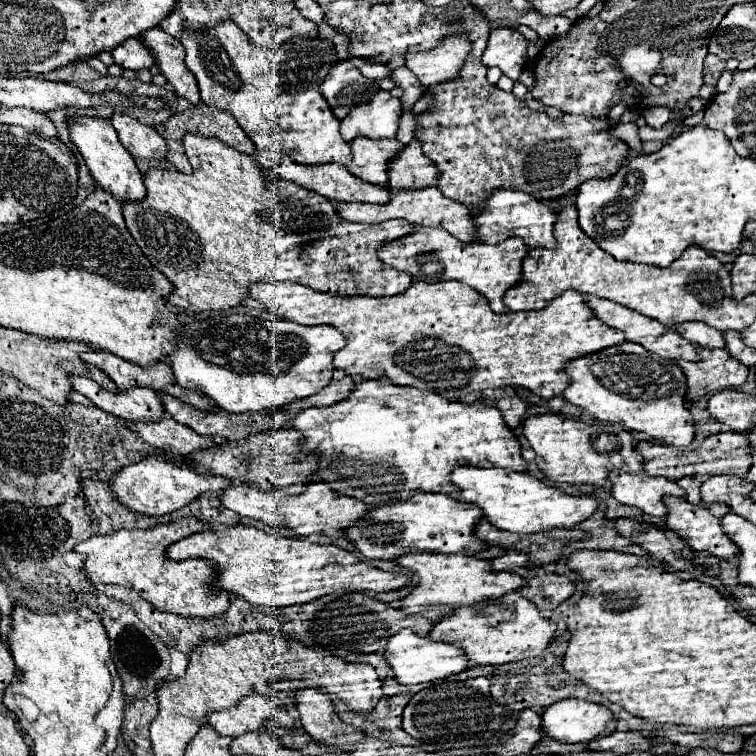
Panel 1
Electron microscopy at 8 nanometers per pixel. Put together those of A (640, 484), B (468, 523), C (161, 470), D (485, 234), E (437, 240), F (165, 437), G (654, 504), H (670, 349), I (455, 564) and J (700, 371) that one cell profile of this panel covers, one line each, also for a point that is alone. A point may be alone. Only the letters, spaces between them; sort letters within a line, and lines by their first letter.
A G
B
C
D
E
F
H
I
J

